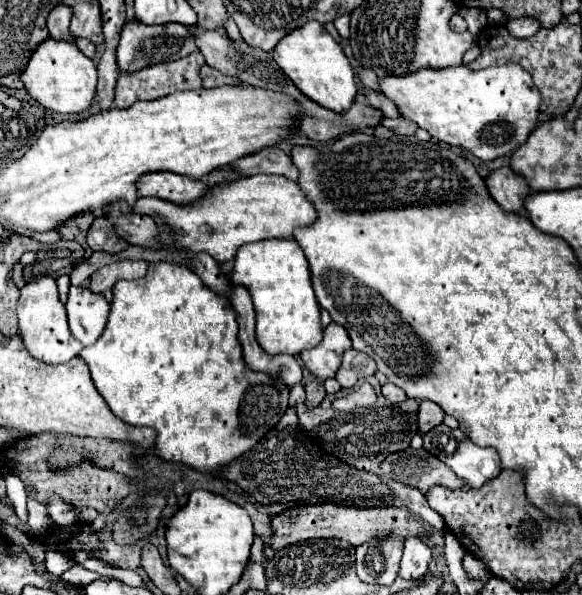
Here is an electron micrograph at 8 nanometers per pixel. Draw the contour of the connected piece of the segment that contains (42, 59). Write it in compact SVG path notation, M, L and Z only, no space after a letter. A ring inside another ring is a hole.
M45 39L31 55L21 79L29 97L33 97L43 107L57 113L79 113L87 109L95 99L97 67L77 49L75 43Z

